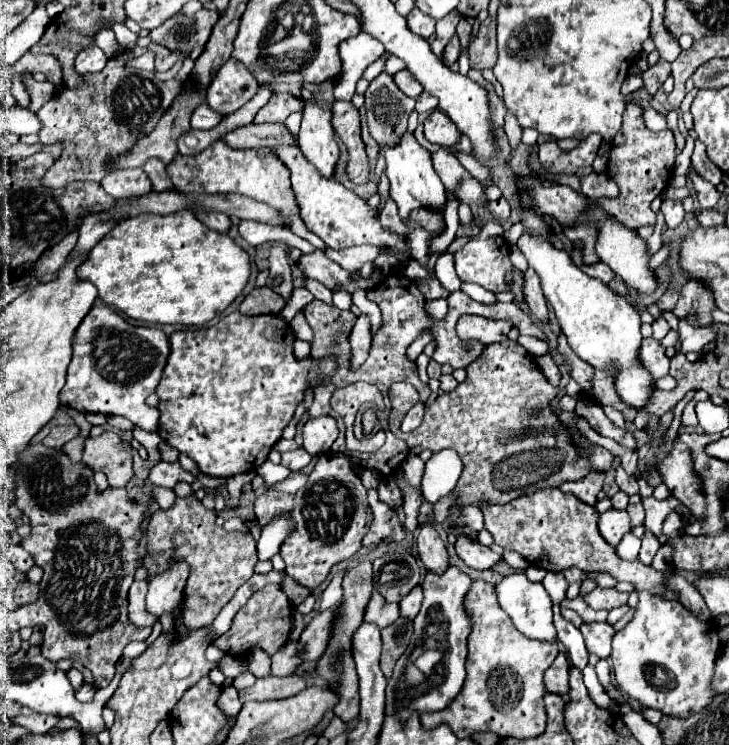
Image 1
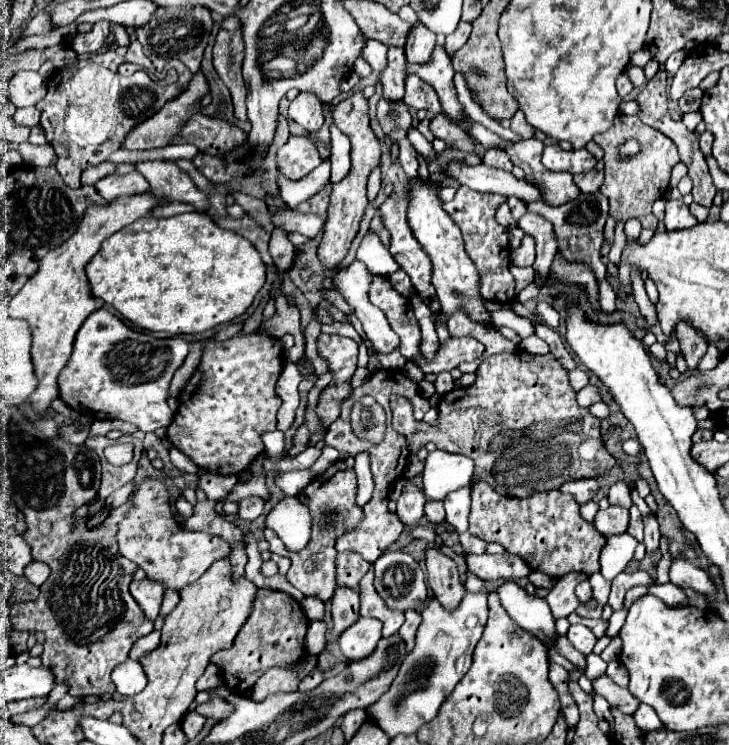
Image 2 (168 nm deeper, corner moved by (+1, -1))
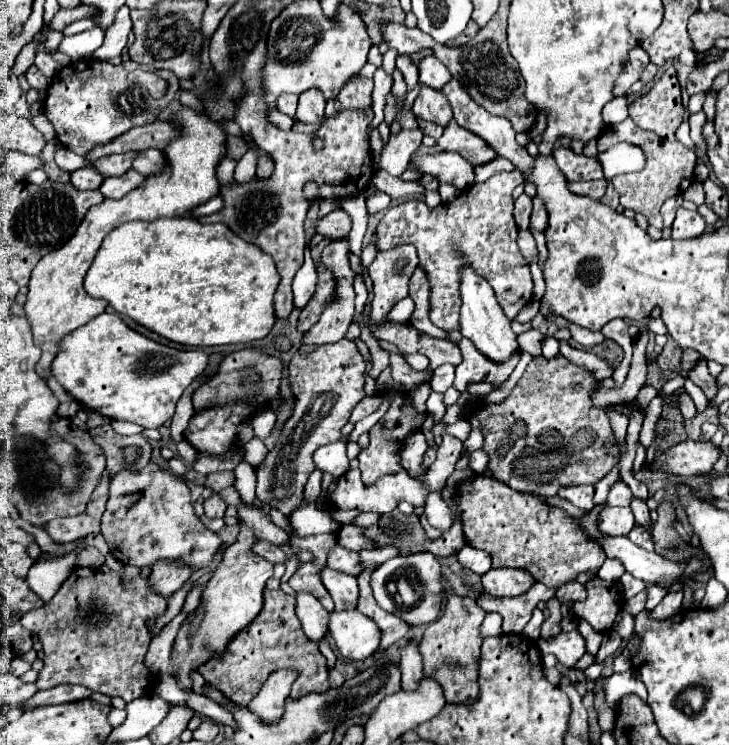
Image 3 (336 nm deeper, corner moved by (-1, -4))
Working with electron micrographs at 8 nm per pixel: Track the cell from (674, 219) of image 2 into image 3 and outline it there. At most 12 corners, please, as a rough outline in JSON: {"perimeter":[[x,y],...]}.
{"perimeter":[[678,208],[672,238],[696,238],[706,230],[698,212]]}

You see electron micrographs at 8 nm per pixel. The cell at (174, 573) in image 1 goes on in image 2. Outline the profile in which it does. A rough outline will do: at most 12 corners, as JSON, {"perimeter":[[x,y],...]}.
{"perimeter":[[146,477],[118,529],[120,553],[182,589],[230,547],[184,531]]}

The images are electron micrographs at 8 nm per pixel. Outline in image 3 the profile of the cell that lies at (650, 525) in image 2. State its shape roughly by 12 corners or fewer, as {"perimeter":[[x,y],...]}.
{"perimeter":[[632,498],[630,510],[638,526],[646,530],[650,524],[650,510],[644,500]]}

